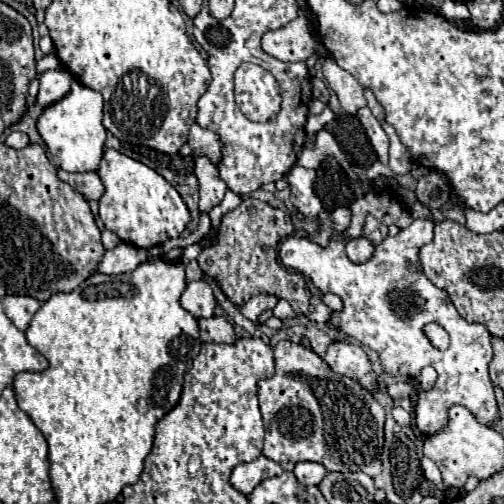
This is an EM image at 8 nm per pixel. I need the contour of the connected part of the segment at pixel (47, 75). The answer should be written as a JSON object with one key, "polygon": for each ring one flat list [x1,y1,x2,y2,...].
{"polygon":[[48,70,40,76,40,92,38,92,38,106,48,108,54,102,62,100,70,92,72,76,66,70]]}

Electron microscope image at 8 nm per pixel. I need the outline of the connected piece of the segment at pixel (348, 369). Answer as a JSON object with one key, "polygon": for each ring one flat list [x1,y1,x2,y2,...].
{"polygon":[[334,342,326,350,324,362,328,362,328,366,332,370,336,370,338,374,344,374,348,378,356,378,356,382,360,382,370,392,378,388,378,382,372,374,372,368,370,368,370,360,364,354,364,350,356,344]]}

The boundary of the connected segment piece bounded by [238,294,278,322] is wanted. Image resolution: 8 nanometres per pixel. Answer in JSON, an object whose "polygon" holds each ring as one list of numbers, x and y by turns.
{"polygon":[[258,294,258,296,250,298,246,304,238,306,238,310,240,310,248,320,256,322,258,316,260,316,264,310,268,310,268,308,274,308,276,302,278,302,276,296,270,296,270,294]]}

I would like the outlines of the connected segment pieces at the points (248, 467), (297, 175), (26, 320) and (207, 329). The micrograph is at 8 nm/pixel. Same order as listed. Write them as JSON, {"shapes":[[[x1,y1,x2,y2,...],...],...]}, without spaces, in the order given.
{"shapes":[[[260,454,256,460,252,462,244,462,244,464,238,464,232,472,232,486,236,490,240,490,242,494,250,494,254,490,254,486,258,482,262,482,264,478,272,478,272,476,280,476,284,470,280,468,278,462,266,458,264,454]],[[292,166,292,170,284,176,290,186,290,200,296,210,305,217,317,217,322,210,318,196,314,192,315,170,308,170,302,166]],[[6,296,2,300,2,304,6,310,6,316,22,332,28,328,34,312,40,308,40,302,36,298,30,298,30,296]],[[212,316,212,318,198,318,198,328,200,328,200,338,202,342,234,342,234,326,228,318,224,316]]]}

